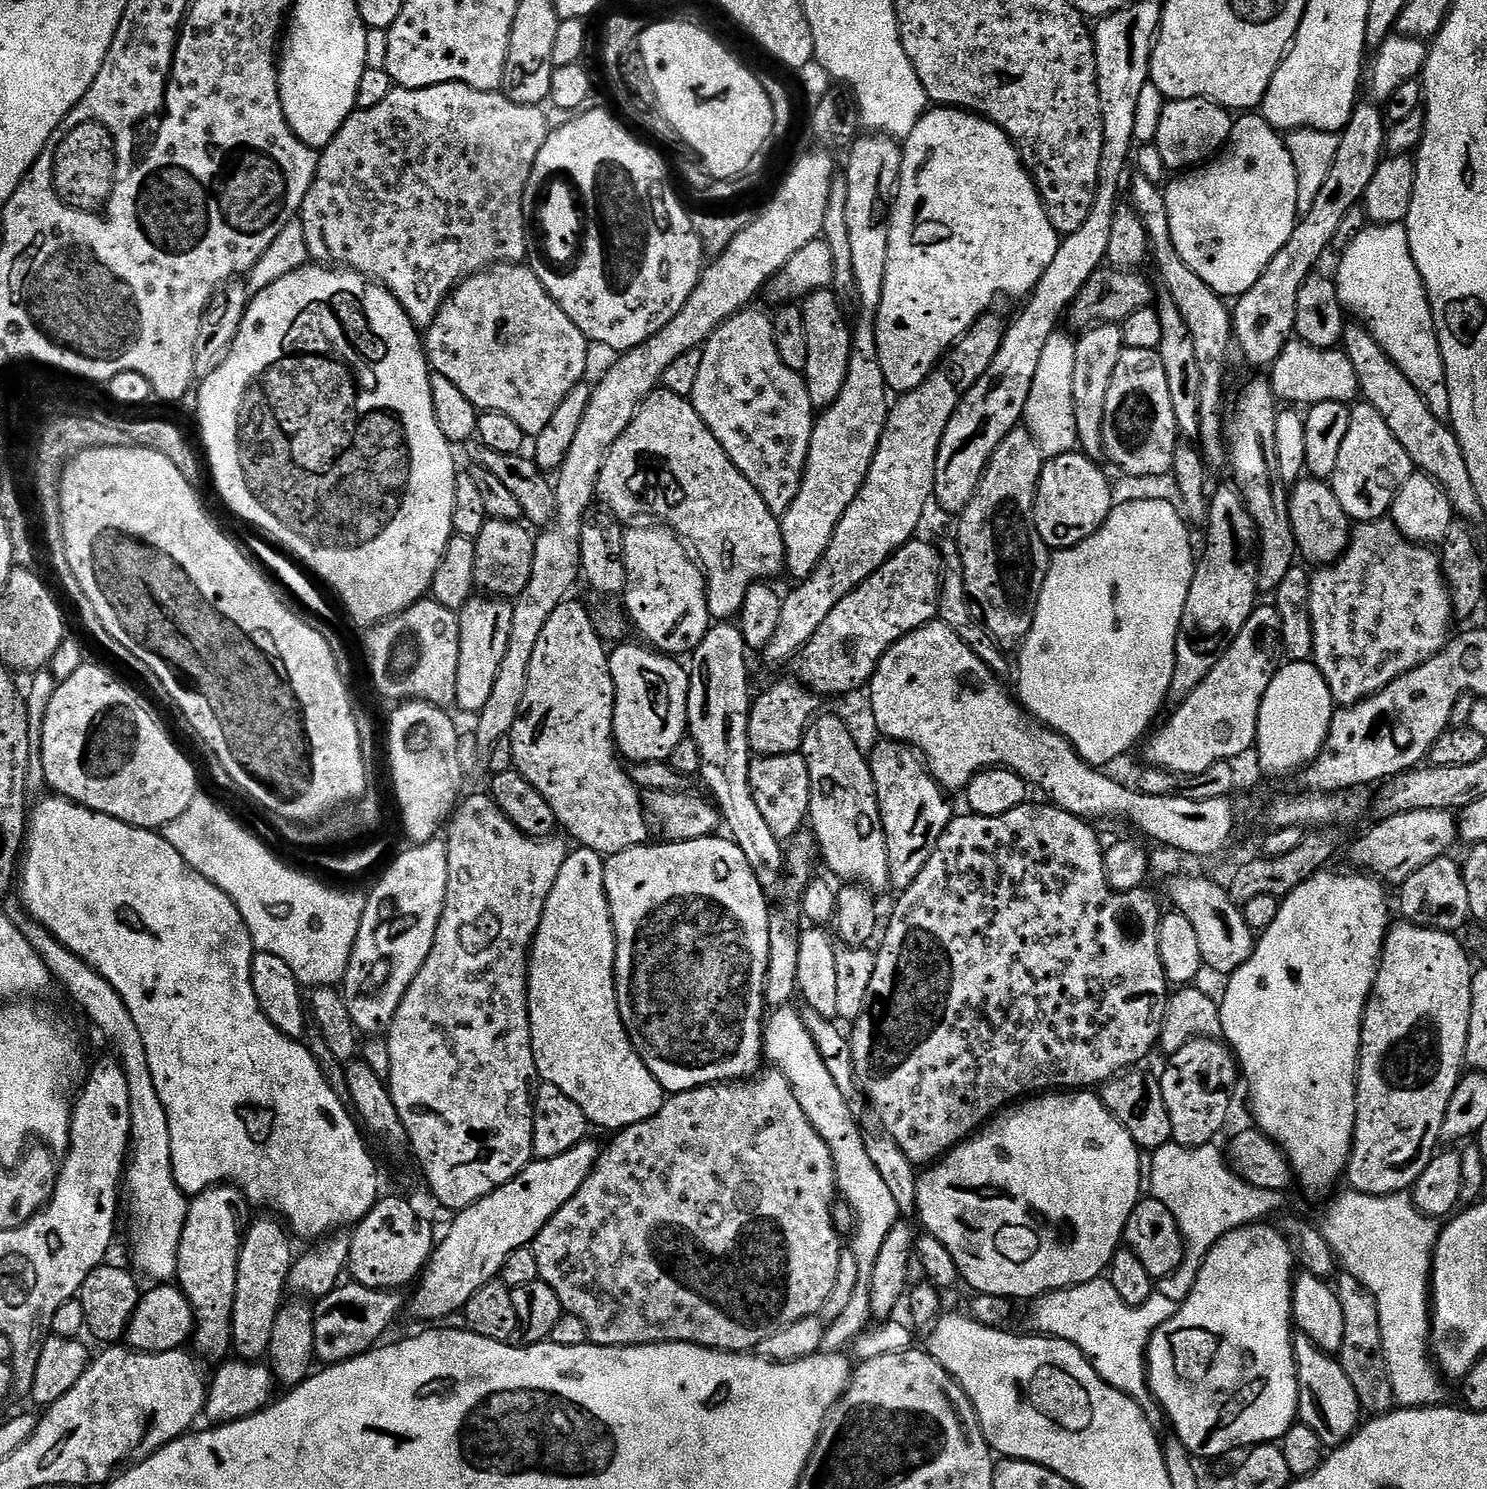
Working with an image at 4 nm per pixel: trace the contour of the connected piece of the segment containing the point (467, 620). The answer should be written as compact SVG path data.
M487 594L477 595L464 603L459 609L458 642L458 690L456 708L459 711L479 714L494 690L494 681L498 679L498 669L502 667L502 658L506 655L506 646L510 642L510 622L514 622L512 604L504 598L493 598Z

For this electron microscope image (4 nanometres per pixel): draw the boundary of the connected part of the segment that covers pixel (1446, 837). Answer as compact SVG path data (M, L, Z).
M1410 810L1402 814L1394 814L1385 820L1377 819L1376 825L1369 832L1364 832L1352 844L1352 860L1357 869L1371 874L1381 881L1393 886L1403 884L1414 870L1420 870L1426 866L1426 862L1434 862L1439 856L1449 851L1448 847L1458 840L1458 820L1451 811L1439 812L1438 810Z

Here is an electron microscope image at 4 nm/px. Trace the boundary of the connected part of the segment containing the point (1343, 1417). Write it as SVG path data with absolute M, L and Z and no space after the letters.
M1303 1334L1295 1337L1292 1349L1296 1359L1296 1377L1300 1391L1299 1423L1310 1426L1310 1430L1314 1430L1318 1438L1322 1438L1325 1449L1341 1448L1362 1424L1358 1394L1354 1394L1354 1386L1350 1386L1350 1378L1346 1378L1346 1370L1342 1370L1335 1355L1323 1352Z

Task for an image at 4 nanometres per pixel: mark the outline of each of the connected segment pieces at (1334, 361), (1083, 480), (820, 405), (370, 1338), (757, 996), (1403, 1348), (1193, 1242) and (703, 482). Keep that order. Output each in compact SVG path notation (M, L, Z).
M1293 338L1270 366L1271 372L1272 392L1277 401L1288 406L1311 406L1318 402L1351 405L1360 396L1360 383L1358 374L1354 372L1354 362L1350 362L1350 358L1339 347L1315 348L1302 339Z
M1073 450L1061 456L1051 457L1045 463L1040 481L1036 487L1036 505L1032 517L1042 542L1050 550L1073 548L1094 533L1108 521L1114 499L1112 488L1093 457Z
M817 290L803 297L802 307L806 318L806 346L810 346L802 375L813 409L823 410L836 401L838 394L842 394L842 386L846 386L846 370L850 370L852 353L852 328L849 317L848 320L844 317L845 309L839 298L831 290Z
M344 1282L330 1294L319 1297L314 1304L316 1360L324 1366L341 1364L364 1352L371 1352L385 1339L384 1331L395 1322L400 1307L405 1307L406 1300L400 1296L403 1295L396 1290L367 1288L355 1282Z
M723 835L707 836L697 840L678 840L675 842L655 842L639 848L622 850L607 857L604 861L604 889L608 895L608 905L612 915L612 925L616 935L616 993L618 1010L626 1026L626 1034L634 1050L646 1062L650 1074L664 1087L665 1093L689 1092L692 1088L703 1088L706 1084L739 1082L751 1078L761 1071L764 1055L764 1025L766 1005L764 1002L764 983L768 973L770 958L770 922L768 900L764 888L754 878L746 854L731 838Z
M1347 1191L1329 1206L1322 1231L1339 1267L1347 1275L1358 1278L1378 1302L1382 1350L1386 1354L1396 1404L1400 1408L1443 1405L1445 1381L1430 1355L1432 1251L1441 1225L1433 1217L1419 1212L1408 1192L1371 1196Z
M1171 1140L1151 1155L1151 1197L1162 1202L1174 1215L1185 1246L1182 1264L1174 1274L1157 1281L1156 1291L1177 1304L1183 1303L1189 1296L1206 1254L1225 1234L1247 1224L1259 1223L1288 1204L1285 1191L1263 1191L1241 1179L1232 1171L1223 1151L1217 1146L1213 1142L1200 1147L1182 1147Z
M663 390L650 393L641 402L640 409L634 414L630 426L626 426L626 430L618 438L618 442L614 442L614 446L606 454L606 462L602 466L602 474L596 483L596 494L599 503L604 503L601 505L621 522L632 522L628 520L634 519L635 516L644 516L652 508L653 514L660 519L657 521L661 525L671 528L673 532L683 537L694 549L694 552L694 547L696 547L697 553L695 552L695 555L698 557L698 564L703 571L706 581L705 592L708 599L708 614L713 621L728 622L733 618L739 617L740 607L746 596L746 590L750 590L752 584L771 581L773 579L771 576L776 576L779 572L783 573L785 571L784 539L782 538L782 530L780 529L777 513L772 512L770 506L766 506L766 502L762 502L762 494L758 494L758 490L754 490L754 486L750 486L747 478L740 473L738 466L734 466L734 462L728 457L726 450L722 450L718 438L714 438L714 434L710 434L706 422L702 422L702 418L694 410L691 399Z

